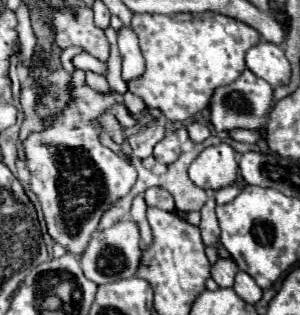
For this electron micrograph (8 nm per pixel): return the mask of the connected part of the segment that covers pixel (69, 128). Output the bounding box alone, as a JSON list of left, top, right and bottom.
[24,74,146,256]

